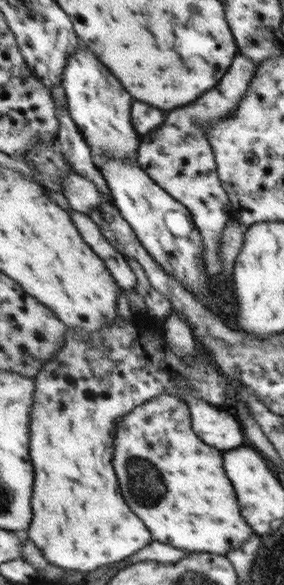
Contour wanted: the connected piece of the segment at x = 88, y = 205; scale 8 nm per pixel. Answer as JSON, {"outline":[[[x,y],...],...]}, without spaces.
{"outline":[[[72,172],[64,181],[65,197],[72,209],[89,215],[92,208],[106,202],[106,195],[95,188],[95,185],[85,177]]]}

